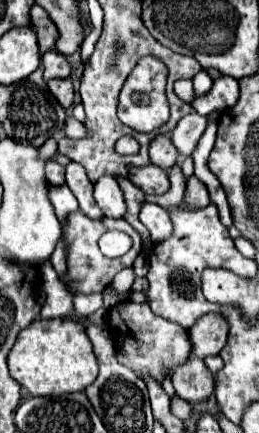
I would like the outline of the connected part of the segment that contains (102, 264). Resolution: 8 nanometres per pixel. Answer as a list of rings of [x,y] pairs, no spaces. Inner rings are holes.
[[[80,210],[74,212],[74,224],[66,224],[62,222],[62,240],[66,242],[66,262],[68,262],[68,278],[74,282],[70,284],[68,288],[72,292],[78,292],[78,294],[92,294],[92,292],[104,292],[108,288],[108,284],[112,282],[112,278],[122,270],[122,268],[130,268],[134,258],[140,254],[142,250],[142,238],[140,234],[126,222],[126,220],[118,220],[118,230],[126,232],[130,238],[132,238],[132,248],[126,252],[124,258],[106,258],[100,248],[98,248],[98,238],[110,230],[110,222],[104,220],[90,220],[86,218]]]

